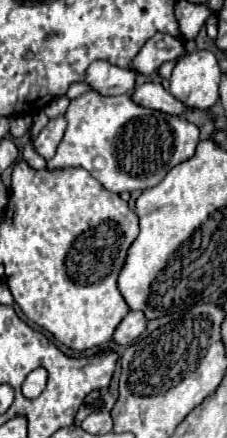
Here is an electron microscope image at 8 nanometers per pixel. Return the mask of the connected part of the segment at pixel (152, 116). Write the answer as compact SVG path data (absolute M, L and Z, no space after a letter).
M89 91L71 101L67 113L67 131L47 169L87 169L105 189L113 193L143 191L157 185L171 167L189 159L199 143L199 129L173 115L139 107L129 95L99 95Z

